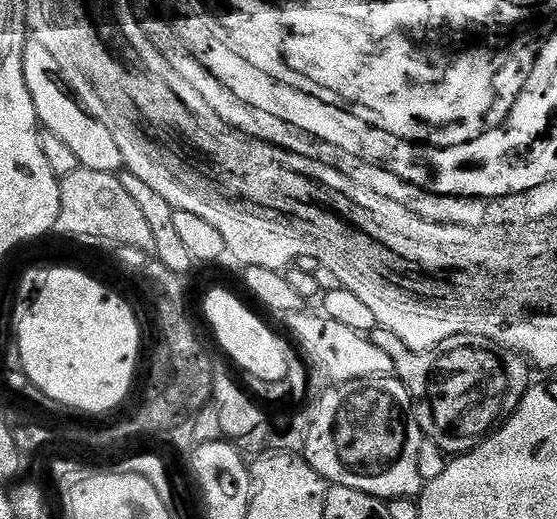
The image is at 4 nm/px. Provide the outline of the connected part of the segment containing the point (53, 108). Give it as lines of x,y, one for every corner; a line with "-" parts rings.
34,44
28,45
23,52
23,80
35,109
38,125
43,126
49,133
55,134
59,142
64,142
71,149
78,165
85,170
100,170
103,174
118,171
124,165
123,157
114,146
114,139
107,130
95,124
68,92
53,77
53,63
49,52

